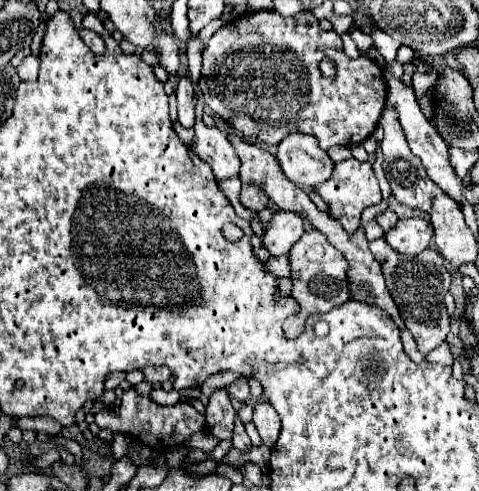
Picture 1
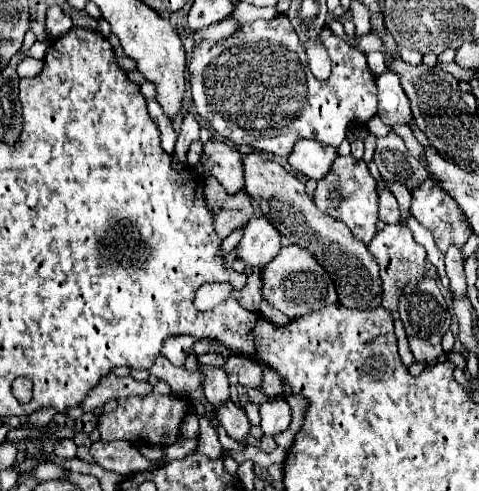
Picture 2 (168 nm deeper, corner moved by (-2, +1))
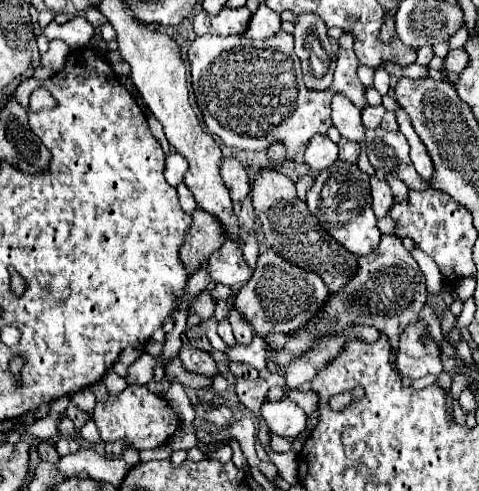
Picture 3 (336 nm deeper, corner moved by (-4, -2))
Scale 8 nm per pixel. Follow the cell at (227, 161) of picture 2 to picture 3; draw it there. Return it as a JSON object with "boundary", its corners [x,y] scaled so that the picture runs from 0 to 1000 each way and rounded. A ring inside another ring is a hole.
{"boundary":[[[478,318],[478,322],[466,322],[466,334],[461,334],[461,363],[482,395],[482,407],[486,415],[503,411],[516,395],[520,395],[520,358],[516,358],[516,346],[507,342],[507,334]]]}

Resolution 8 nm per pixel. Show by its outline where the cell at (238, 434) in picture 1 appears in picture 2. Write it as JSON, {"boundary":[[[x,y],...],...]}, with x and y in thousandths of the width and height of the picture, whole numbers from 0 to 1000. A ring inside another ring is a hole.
{"boundary":[[[470,817],[470,825],[457,829],[457,841],[453,841],[466,874],[474,878],[478,890],[486,890],[491,898],[503,898],[516,882],[520,882],[520,857],[516,857],[516,845],[503,829],[495,829],[486,817]]]}

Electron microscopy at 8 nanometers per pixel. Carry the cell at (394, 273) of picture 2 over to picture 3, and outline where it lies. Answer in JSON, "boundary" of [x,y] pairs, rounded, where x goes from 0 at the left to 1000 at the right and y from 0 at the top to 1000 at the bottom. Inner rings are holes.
{"boundary":[[[800,477],[787,509],[775,513],[775,521],[749,525],[749,554],[745,554],[741,570],[733,570],[733,578],[724,578],[716,599],[691,599],[691,607],[683,611],[674,631],[658,644],[666,652],[662,676],[641,680],[633,668],[608,676],[608,692],[591,709],[582,709],[574,737],[582,745],[595,745],[608,729],[645,713],[653,705],[658,688],[666,688],[674,680],[691,680],[691,676],[712,676],[733,656],[783,664],[795,680],[808,680],[812,701],[825,713],[829,697],[833,697],[833,680],[858,652],[866,652],[875,644],[879,627],[887,623],[887,611],[891,611],[887,562],[883,562],[875,538],[866,534],[858,513],[841,501],[841,493],[829,481]]]}

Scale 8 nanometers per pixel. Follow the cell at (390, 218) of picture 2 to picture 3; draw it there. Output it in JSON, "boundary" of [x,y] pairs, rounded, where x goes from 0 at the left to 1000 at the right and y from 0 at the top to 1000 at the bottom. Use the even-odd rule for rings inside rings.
{"boundary":[[[775,363],[775,399],[779,399],[779,432],[787,444],[812,440],[816,428],[816,411],[820,411],[820,395],[812,387],[812,375],[804,367],[791,363]]]}

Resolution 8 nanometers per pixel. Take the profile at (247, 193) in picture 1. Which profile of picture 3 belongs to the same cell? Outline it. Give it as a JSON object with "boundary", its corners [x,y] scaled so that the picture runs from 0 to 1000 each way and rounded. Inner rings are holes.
{"boundary":[[[411,420],[403,432],[399,477],[382,493],[382,505],[374,509],[382,538],[399,546],[399,562],[411,554],[411,546],[428,525],[436,525],[445,513],[453,513],[453,505],[466,501],[470,489],[474,489],[474,477],[461,452],[445,436]]]}

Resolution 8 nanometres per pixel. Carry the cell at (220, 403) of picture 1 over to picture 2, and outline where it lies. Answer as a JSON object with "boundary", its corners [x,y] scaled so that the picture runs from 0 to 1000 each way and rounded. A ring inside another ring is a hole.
{"boundary":[[[420,747],[428,776],[424,776],[424,792],[428,792],[428,809],[445,829],[461,829],[474,813],[478,813],[478,776],[474,776],[474,760],[466,752],[453,747]]]}

